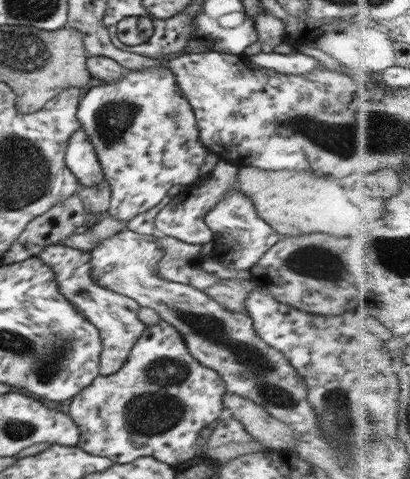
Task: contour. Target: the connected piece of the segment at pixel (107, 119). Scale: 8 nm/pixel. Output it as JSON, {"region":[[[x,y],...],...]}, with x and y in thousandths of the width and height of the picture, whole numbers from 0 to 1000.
{"region":[[[400,129],[390,138],[337,146],[302,142],[290,169],[224,182],[195,209],[185,238],[190,255],[220,290],[271,392],[271,424],[261,443],[298,466],[317,466],[339,447],[376,434],[422,388],[454,390],[488,367],[488,344],[510,315],[485,290],[471,228],[434,184],[424,152]]]}

